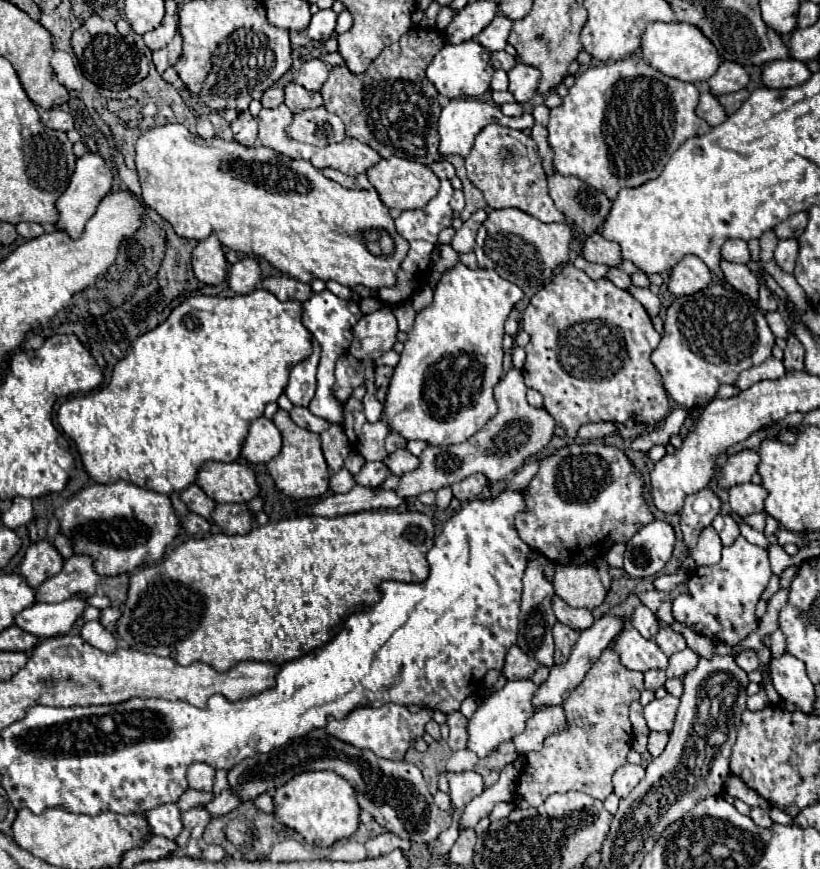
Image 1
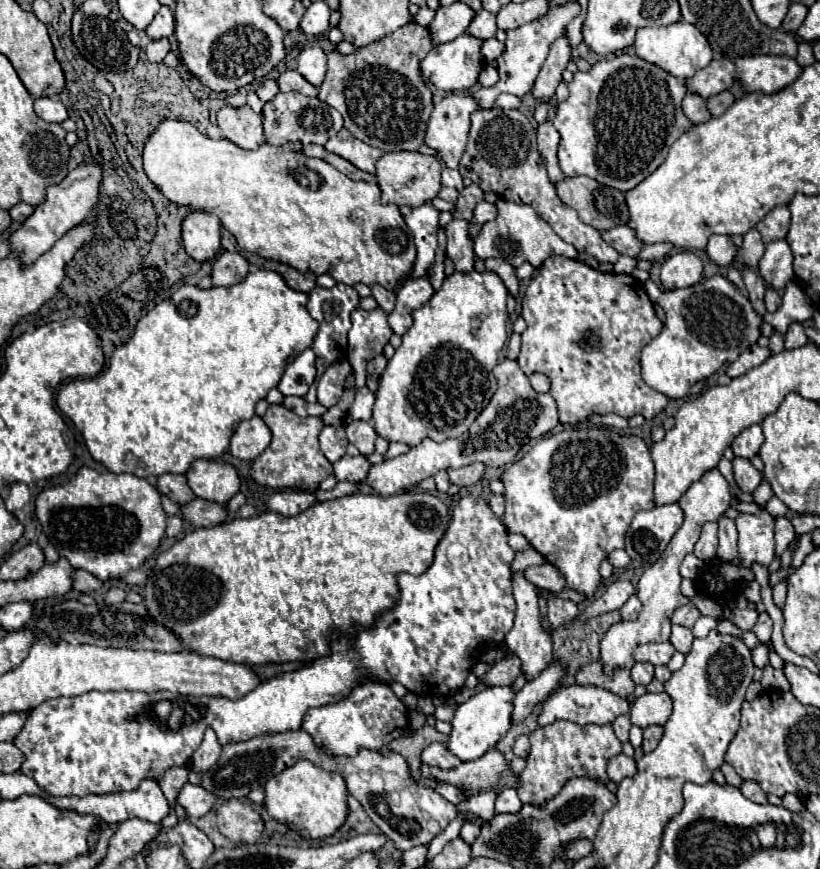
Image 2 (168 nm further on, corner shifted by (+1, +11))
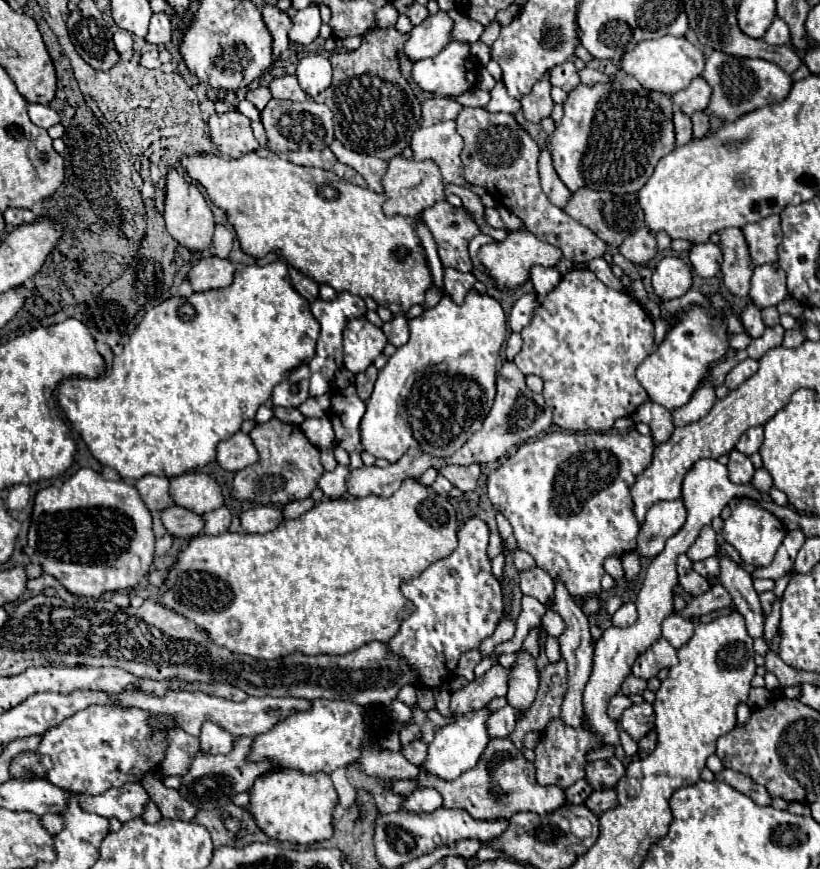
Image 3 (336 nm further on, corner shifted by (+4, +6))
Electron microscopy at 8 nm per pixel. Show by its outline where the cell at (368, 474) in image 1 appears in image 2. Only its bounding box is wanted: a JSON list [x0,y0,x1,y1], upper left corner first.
[333,456,369,482]

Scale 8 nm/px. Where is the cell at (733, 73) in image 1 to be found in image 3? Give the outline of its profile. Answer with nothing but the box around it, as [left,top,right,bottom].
[672,77,710,115]

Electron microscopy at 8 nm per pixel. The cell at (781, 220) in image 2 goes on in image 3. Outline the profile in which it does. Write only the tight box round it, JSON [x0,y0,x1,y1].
[742,215,782,267]

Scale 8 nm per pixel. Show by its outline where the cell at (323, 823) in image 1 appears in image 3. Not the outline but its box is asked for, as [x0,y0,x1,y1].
[250,769,338,845]

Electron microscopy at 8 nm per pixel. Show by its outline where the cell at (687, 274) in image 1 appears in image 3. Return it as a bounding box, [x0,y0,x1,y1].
[652,257,692,301]

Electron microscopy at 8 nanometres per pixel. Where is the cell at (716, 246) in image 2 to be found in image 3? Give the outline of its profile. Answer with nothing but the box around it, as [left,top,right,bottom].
[690,243,722,277]

